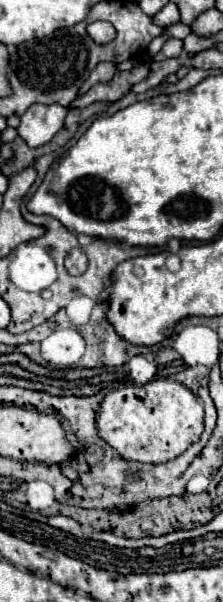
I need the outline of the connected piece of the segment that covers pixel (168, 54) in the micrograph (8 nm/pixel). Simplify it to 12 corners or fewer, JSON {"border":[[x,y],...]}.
{"border":[[169,38],[163,46],[163,56],[173,58],[183,52],[183,42]]}

